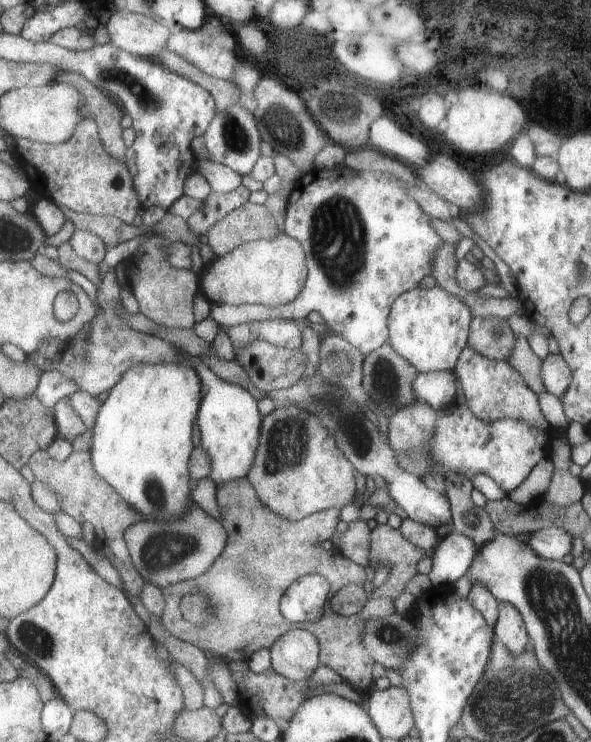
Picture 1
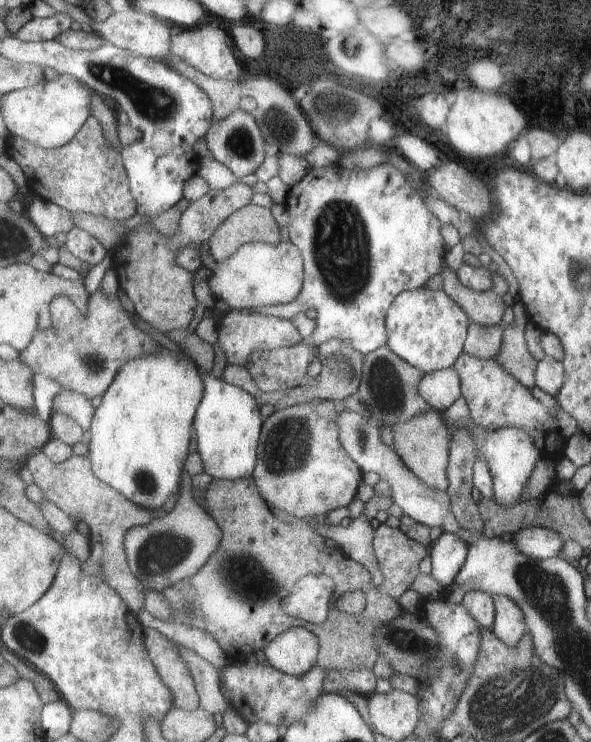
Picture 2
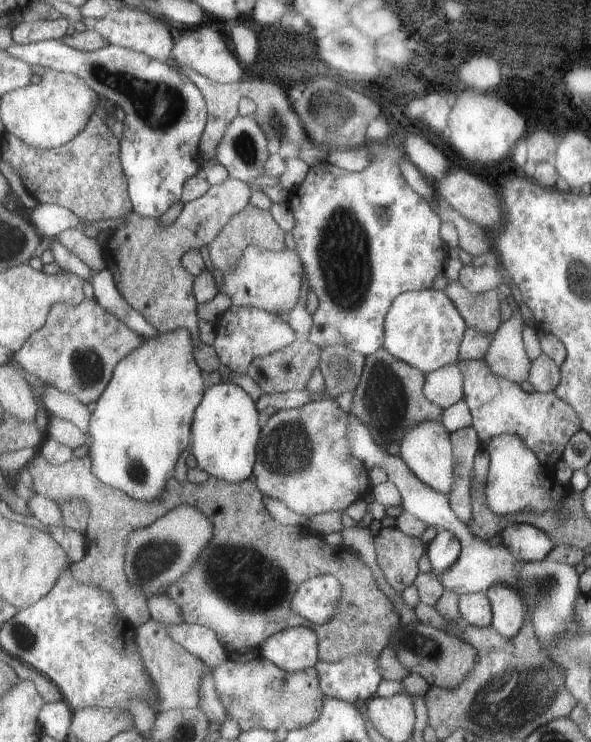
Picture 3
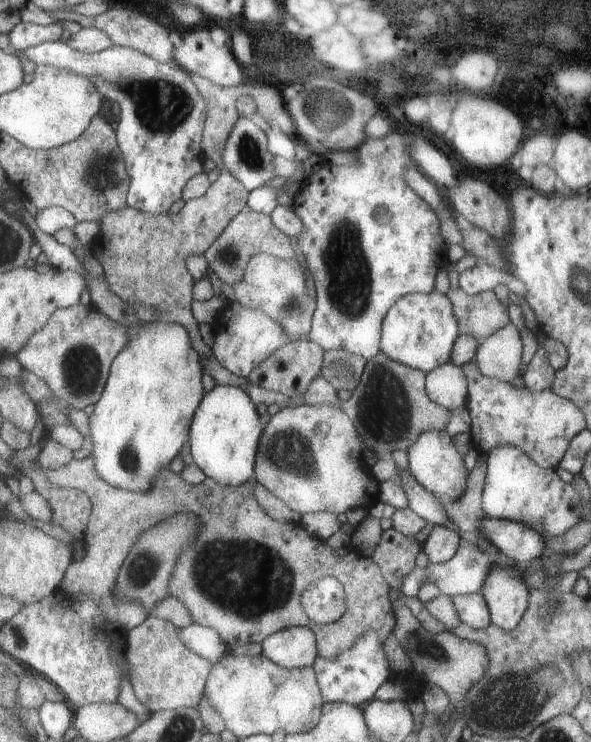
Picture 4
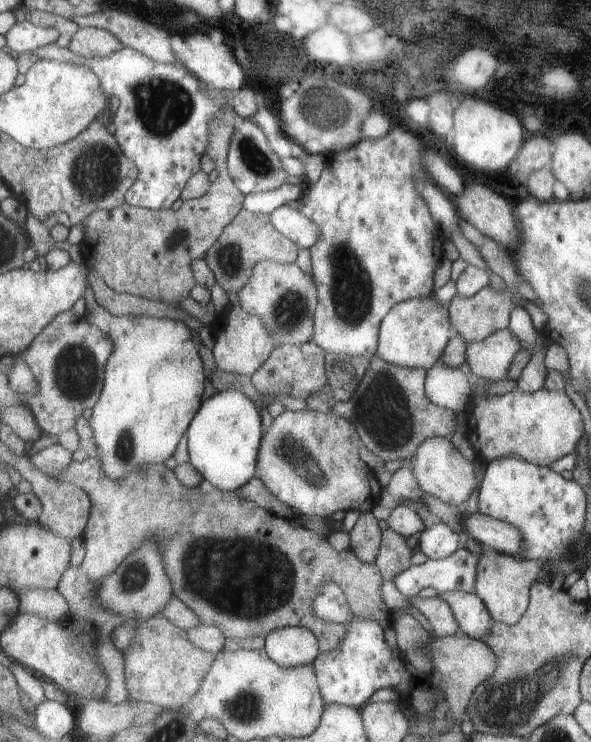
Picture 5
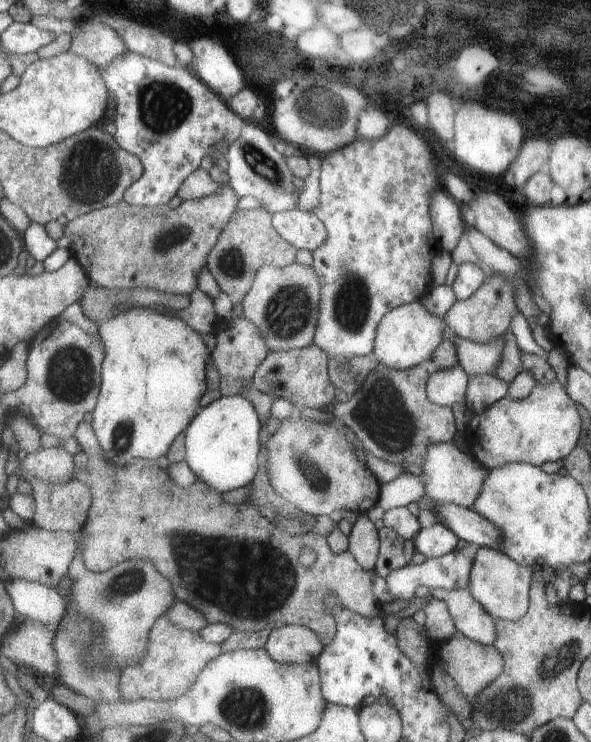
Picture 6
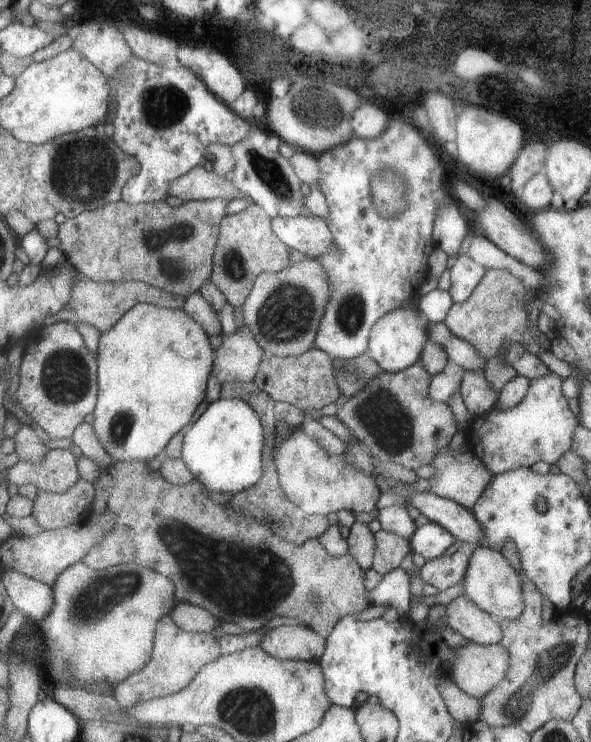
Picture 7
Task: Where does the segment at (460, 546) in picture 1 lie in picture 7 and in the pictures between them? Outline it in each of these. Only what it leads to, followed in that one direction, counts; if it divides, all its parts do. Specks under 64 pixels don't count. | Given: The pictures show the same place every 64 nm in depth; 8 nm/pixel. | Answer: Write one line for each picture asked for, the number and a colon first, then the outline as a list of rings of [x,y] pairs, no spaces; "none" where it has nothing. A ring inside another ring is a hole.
2: [[[443,532],[441,538],[431,544],[431,556],[433,556],[431,576],[445,588],[449,588],[455,584],[455,578],[459,570],[463,570],[463,564],[467,564],[469,544],[457,534]]]
3: [[[439,530],[429,546],[429,558],[433,560],[433,568],[439,572],[451,570],[455,562],[459,562],[459,556],[463,554],[463,542],[461,538],[451,530]]]
4: [[[435,524],[431,536],[423,542],[423,550],[431,556],[431,564],[449,562],[459,554],[463,546],[463,536],[453,526]]]
5: [[[441,522],[421,534],[417,548],[421,548],[431,560],[443,560],[457,554],[461,550],[461,542],[461,534],[449,524]]]
6: [[[437,522],[431,528],[423,528],[417,538],[413,540],[415,552],[425,554],[427,558],[443,558],[451,552],[455,552],[457,546],[461,546],[459,534],[455,534],[447,524]]]
7: [[[427,522],[425,526],[421,526],[413,538],[411,538],[411,546],[413,546],[413,554],[421,554],[425,556],[429,562],[443,558],[447,554],[447,550],[457,542],[455,534],[451,534],[451,530],[443,528],[437,522]]]

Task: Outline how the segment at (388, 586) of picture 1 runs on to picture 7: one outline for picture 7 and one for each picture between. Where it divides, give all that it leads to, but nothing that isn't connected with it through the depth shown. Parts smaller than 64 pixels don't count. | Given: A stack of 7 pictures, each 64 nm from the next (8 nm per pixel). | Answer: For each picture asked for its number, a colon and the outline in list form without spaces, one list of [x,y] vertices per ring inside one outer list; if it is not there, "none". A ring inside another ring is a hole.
2: [[[385,522],[379,530],[375,530],[373,548],[375,548],[375,554],[377,554],[379,568],[381,568],[383,576],[385,576],[385,584],[383,584],[381,592],[393,596],[395,600],[401,600],[401,596],[405,592],[409,592],[409,588],[417,580],[417,576],[421,574],[421,562],[431,554],[431,546],[409,538],[401,528],[393,528],[393,526],[389,526]]]
3: [[[383,528],[375,536],[375,552],[385,580],[403,594],[421,572],[419,562],[429,552],[429,546],[399,528]]]
4: [[[391,528],[383,534],[373,560],[383,568],[391,588],[401,590],[403,580],[417,568],[417,558],[421,552],[423,544],[417,542],[415,536],[405,536],[403,532]]]
5: [[[395,530],[383,532],[383,548],[379,554],[379,570],[383,572],[385,580],[395,582],[395,576],[403,574],[407,568],[413,566],[413,554],[417,548],[409,548],[407,538]]]
6: [[[387,526],[379,530],[379,536],[381,536],[381,554],[375,572],[383,578],[389,578],[395,570],[409,566],[405,560],[405,538],[399,536],[397,530]]]
7: [[[381,530],[375,534],[375,538],[377,538],[377,550],[375,550],[373,568],[379,572],[379,576],[387,576],[387,574],[399,570],[405,556],[409,552],[413,554],[411,540],[399,536],[399,534]]]

